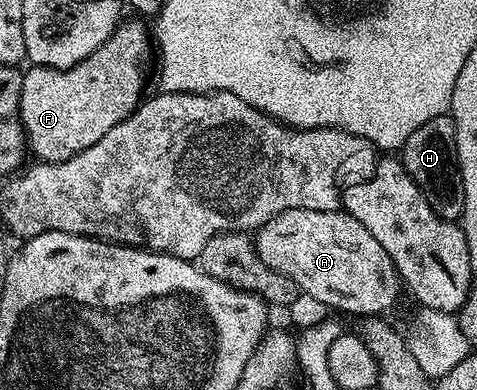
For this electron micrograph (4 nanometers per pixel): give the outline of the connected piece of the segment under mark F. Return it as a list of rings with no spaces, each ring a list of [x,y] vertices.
[[[132,19],[121,22],[117,26],[116,31],[102,45],[98,45],[98,49],[94,49],[94,53],[90,53],[90,57],[86,57],[78,65],[74,65],[68,71],[56,71],[52,67],[29,66],[22,74],[22,97],[20,98],[20,123],[24,126],[24,138],[28,141],[28,149],[37,160],[46,163],[61,163],[70,157],[74,157],[78,153],[82,153],[82,149],[90,149],[90,145],[94,145],[94,141],[102,141],[102,137],[106,137],[106,133],[110,133],[110,129],[114,129],[114,125],[118,125],[126,117],[130,117],[132,112],[140,106],[142,102],[142,94],[140,90],[144,87],[144,62],[148,59],[148,54],[153,54],[154,43],[150,38],[150,31],[143,27],[138,20]]]

